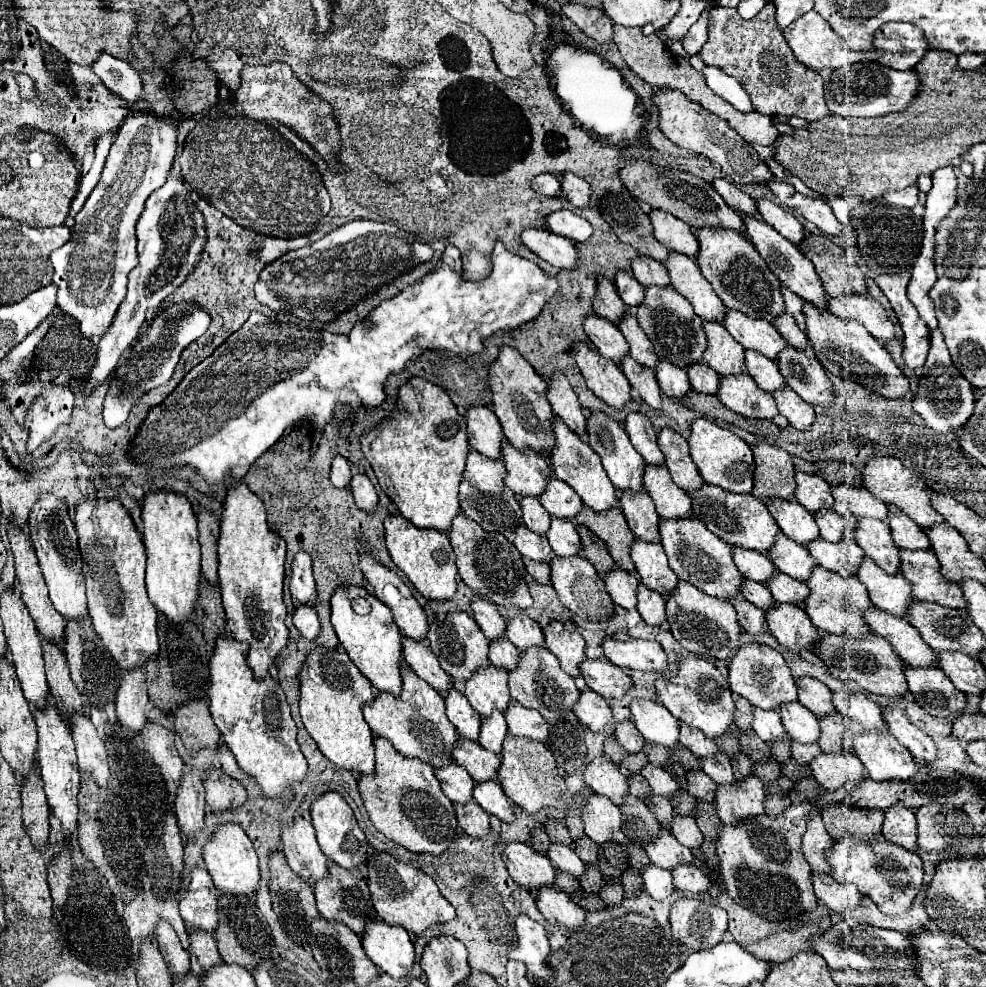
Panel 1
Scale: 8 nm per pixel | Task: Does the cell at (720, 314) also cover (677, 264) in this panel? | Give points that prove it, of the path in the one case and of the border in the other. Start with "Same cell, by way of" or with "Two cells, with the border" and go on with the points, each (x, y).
Same cell, by way of (699, 286)

